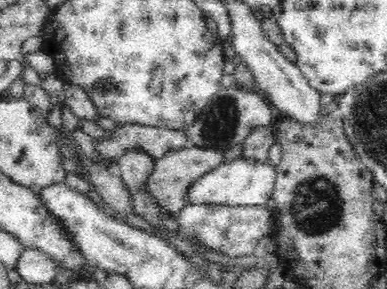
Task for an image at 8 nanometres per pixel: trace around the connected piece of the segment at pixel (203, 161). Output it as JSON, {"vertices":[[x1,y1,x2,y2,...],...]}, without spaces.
{"vertices":[[189,144,187,147,172,151,160,158,155,158,154,171,143,185,144,193,147,193,148,199,155,202,163,213,169,214,169,218,176,220,181,210,186,206,185,193,191,184,205,175,208,171,213,171,215,167,223,163,223,151,202,148]]}

